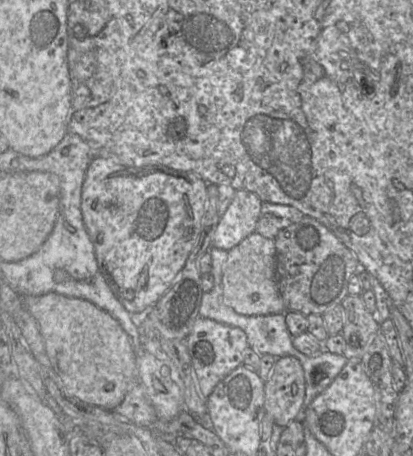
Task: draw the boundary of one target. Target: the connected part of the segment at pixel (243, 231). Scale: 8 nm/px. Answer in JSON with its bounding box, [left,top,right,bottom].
[211,190,262,251]

